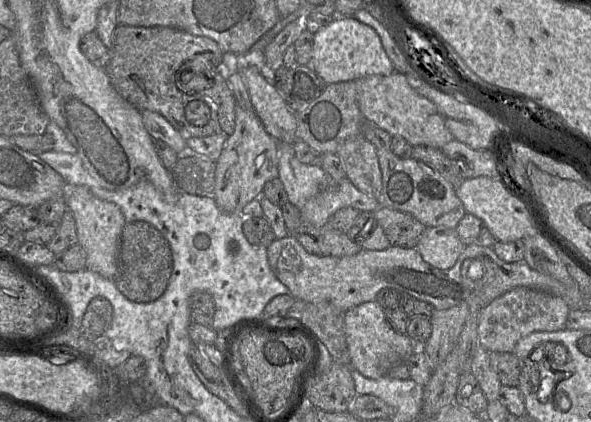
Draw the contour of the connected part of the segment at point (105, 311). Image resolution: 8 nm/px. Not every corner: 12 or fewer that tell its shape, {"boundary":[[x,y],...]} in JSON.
{"boundary":[[104,298],[88,304],[78,332],[89,341],[104,334],[112,307]]}

